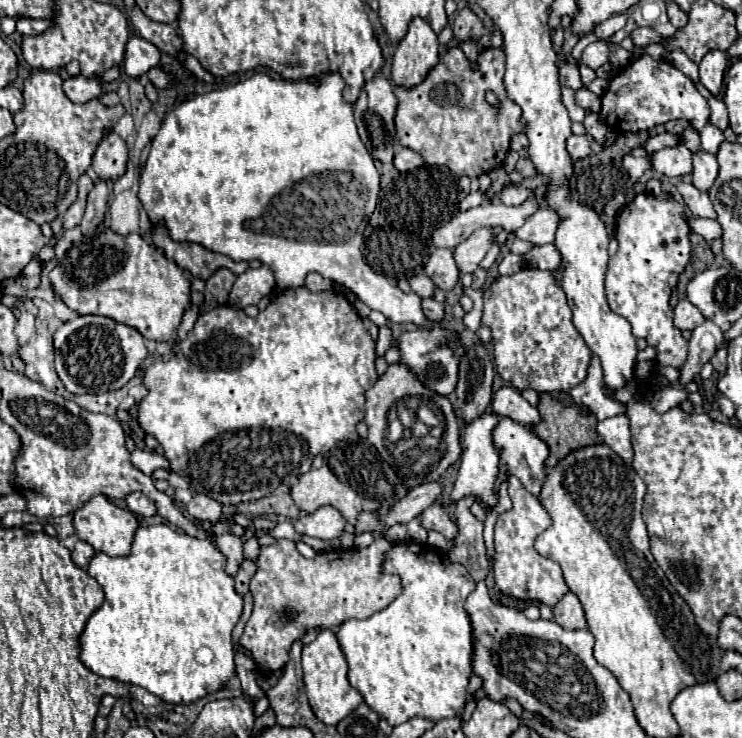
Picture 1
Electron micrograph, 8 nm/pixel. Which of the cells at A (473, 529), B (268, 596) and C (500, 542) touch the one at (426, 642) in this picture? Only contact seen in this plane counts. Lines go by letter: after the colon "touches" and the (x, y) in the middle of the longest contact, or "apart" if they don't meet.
A: touches (464, 566)
B: touches (390, 603)
C: apart

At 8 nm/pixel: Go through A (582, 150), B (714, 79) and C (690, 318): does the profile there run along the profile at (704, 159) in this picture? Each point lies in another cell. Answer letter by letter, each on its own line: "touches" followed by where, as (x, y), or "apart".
A: apart
B: apart
C: apart

